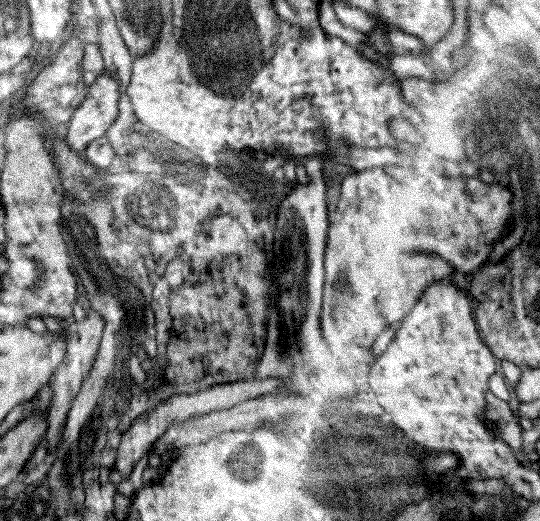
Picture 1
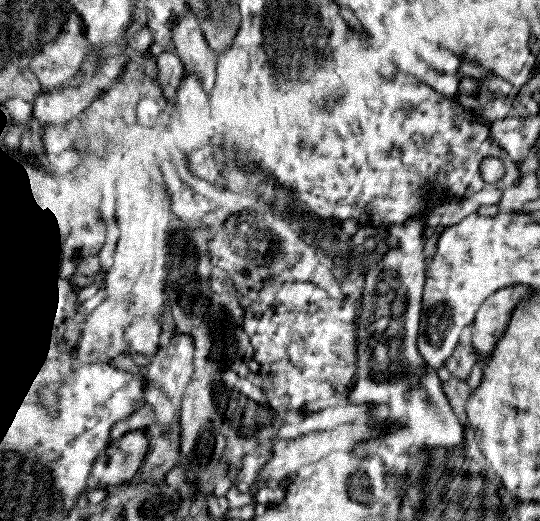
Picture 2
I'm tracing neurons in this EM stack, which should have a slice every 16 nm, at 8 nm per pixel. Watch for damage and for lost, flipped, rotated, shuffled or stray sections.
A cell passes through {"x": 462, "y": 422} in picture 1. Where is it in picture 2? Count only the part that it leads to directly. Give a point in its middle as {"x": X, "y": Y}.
{"x": 524, "y": 424}

